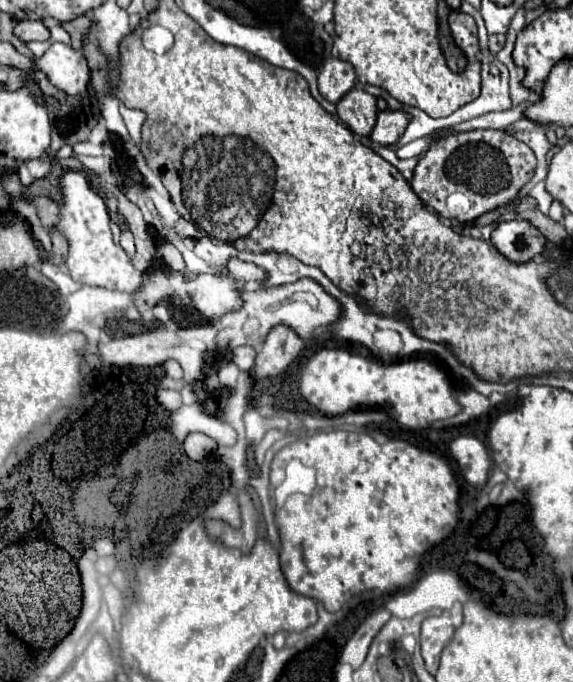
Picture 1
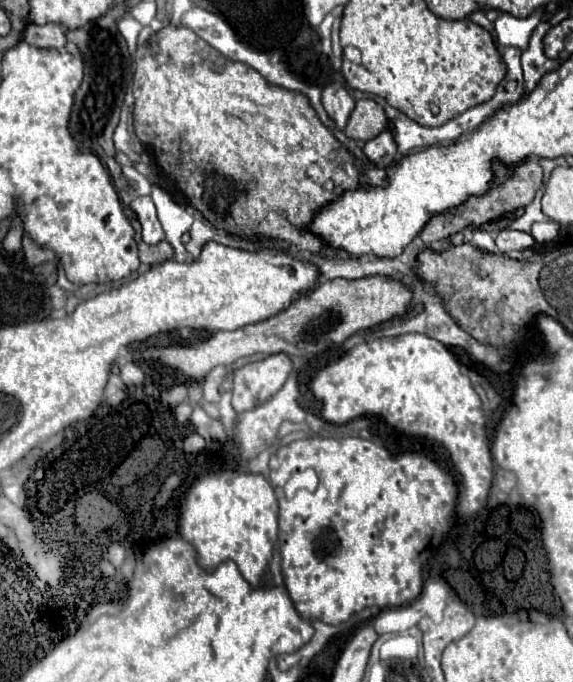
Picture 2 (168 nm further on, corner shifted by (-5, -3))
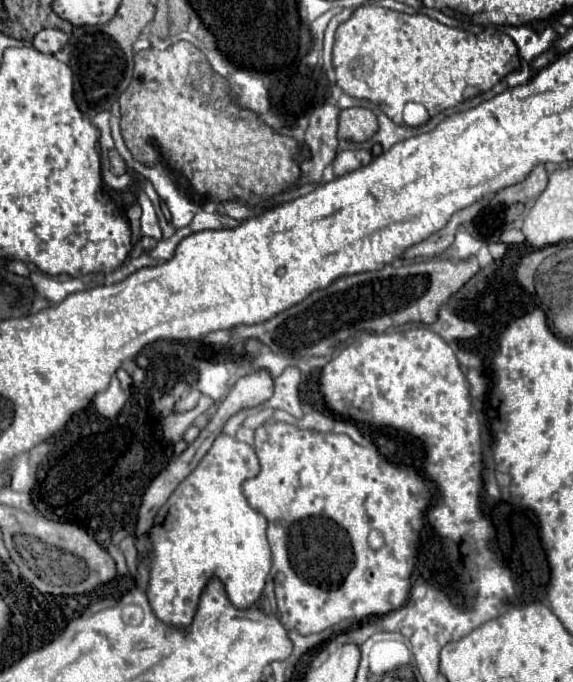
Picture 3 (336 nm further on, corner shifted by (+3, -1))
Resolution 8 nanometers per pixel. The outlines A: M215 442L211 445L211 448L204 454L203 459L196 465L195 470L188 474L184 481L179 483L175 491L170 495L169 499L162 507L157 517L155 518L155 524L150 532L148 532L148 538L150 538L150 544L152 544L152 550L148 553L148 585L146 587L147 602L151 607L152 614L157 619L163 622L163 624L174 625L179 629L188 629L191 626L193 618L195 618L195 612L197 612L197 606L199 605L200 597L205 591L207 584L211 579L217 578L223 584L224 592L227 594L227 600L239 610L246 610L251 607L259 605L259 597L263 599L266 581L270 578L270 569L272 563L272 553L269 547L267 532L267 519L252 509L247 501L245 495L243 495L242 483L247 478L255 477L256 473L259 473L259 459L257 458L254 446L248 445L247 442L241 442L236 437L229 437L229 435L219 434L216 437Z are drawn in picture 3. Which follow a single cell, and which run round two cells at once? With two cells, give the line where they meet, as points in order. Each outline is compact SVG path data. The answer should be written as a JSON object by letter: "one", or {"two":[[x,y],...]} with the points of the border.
{"A":"one"}

